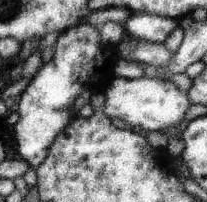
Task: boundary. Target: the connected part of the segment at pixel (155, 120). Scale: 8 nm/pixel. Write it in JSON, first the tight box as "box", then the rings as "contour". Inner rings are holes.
{"box":[102,77,190,132],"contour":[[[146,77],[135,80],[114,78],[105,91],[102,114],[106,118],[120,119],[134,128],[149,132],[162,130],[166,126],[177,126],[185,119],[190,106],[188,93],[170,81]]]}

